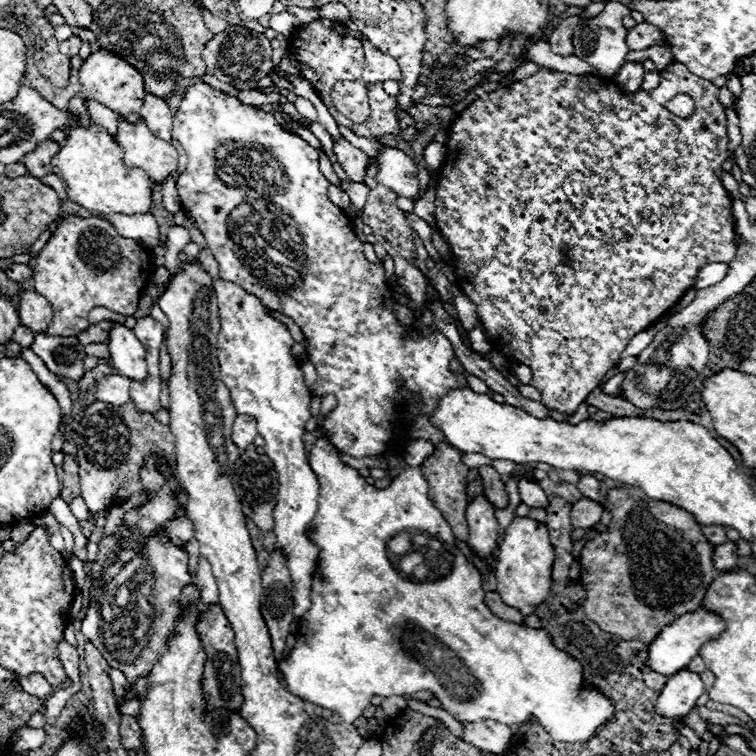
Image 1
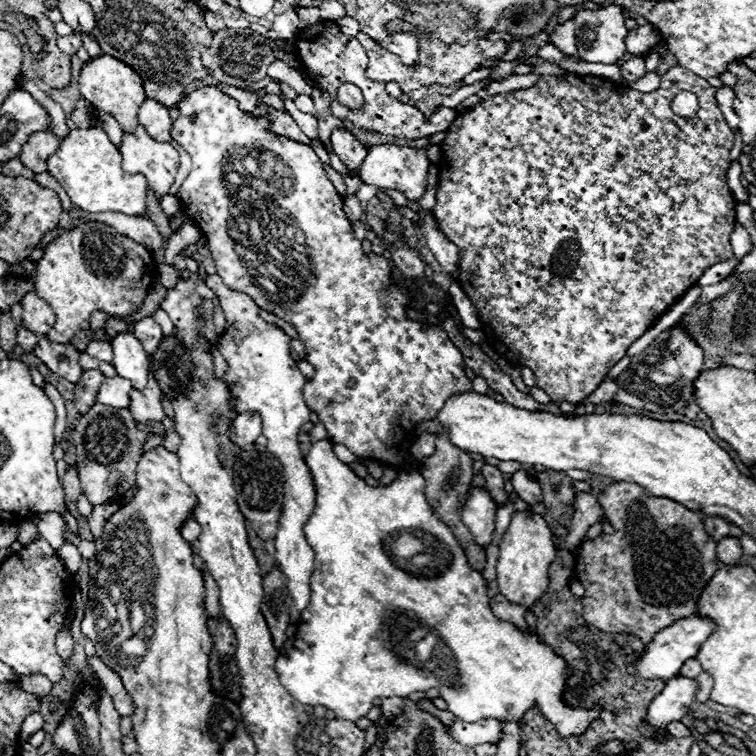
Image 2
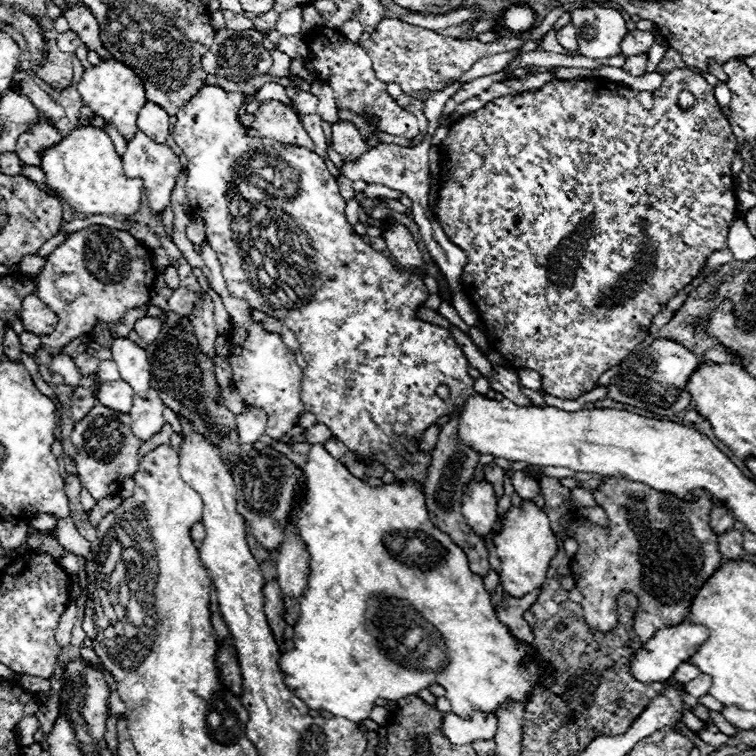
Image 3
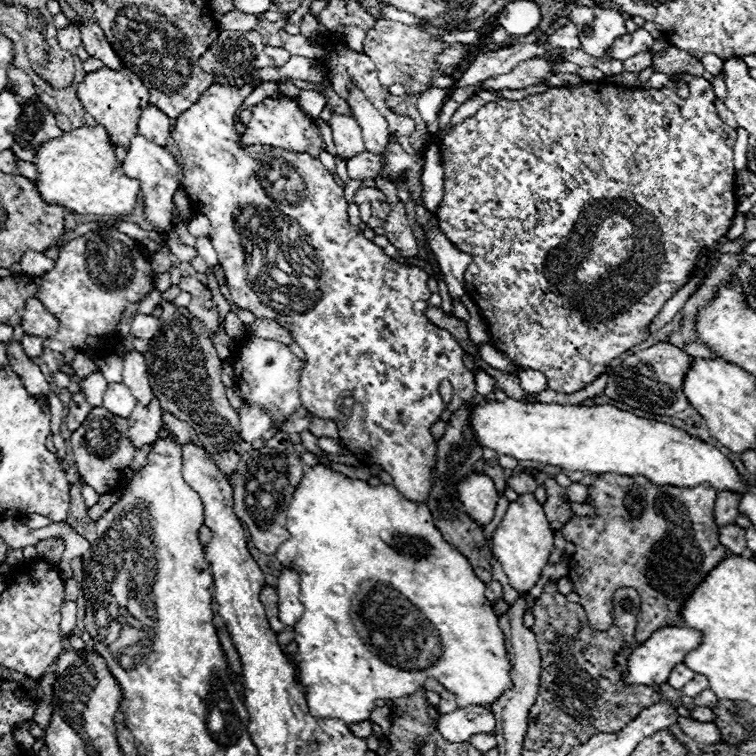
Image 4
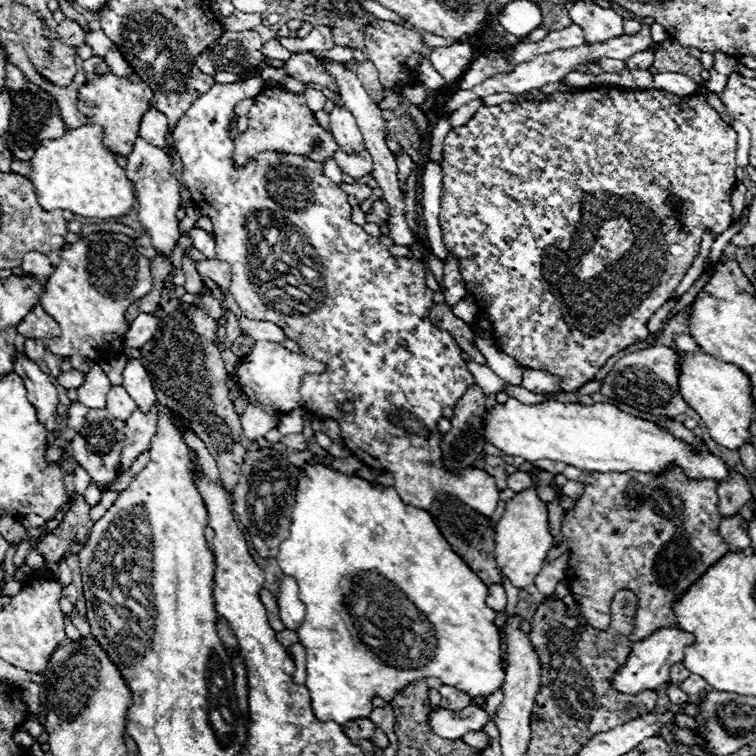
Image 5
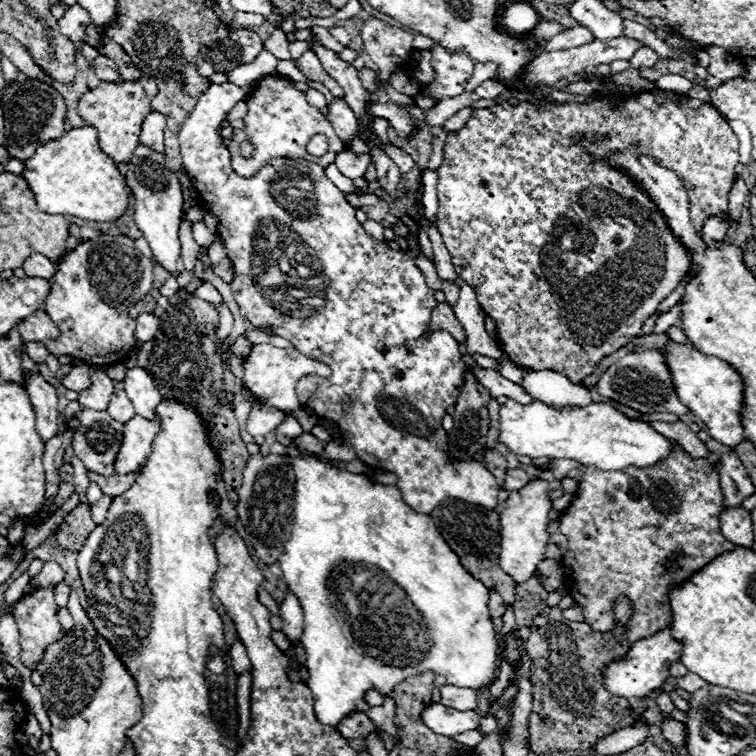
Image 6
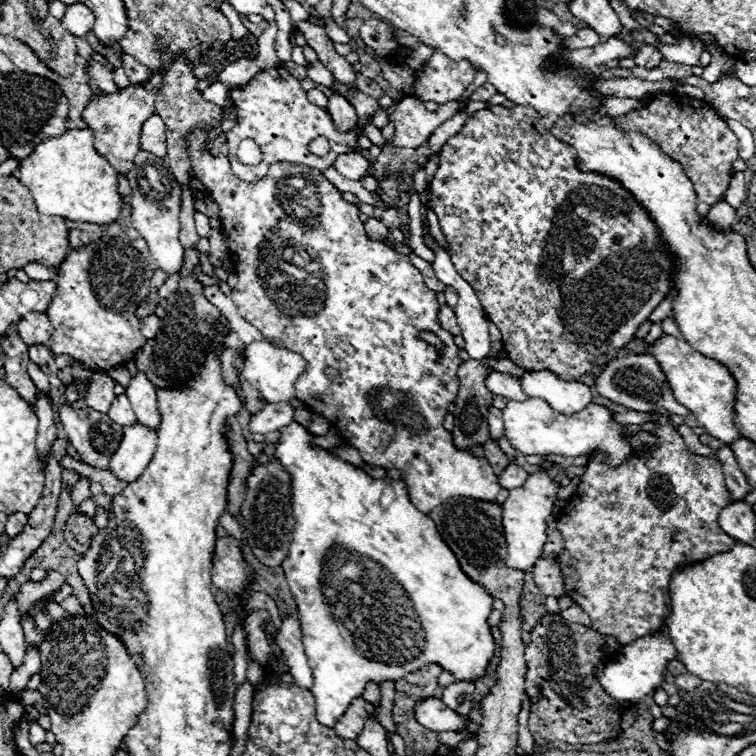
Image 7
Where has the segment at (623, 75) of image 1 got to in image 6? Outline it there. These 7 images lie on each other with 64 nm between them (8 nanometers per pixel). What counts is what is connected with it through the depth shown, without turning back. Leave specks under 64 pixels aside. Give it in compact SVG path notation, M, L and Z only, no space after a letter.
M642 46L638 50L638 54L634 54L634 58L630 58L630 66L638 68L638 70L652 68L656 62L658 62L658 54L652 48L648 48L648 46Z

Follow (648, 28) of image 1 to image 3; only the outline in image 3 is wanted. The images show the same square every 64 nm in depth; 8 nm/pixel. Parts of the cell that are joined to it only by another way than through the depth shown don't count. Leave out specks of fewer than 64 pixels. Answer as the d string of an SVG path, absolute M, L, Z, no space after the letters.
M630 30L622 40L622 54L624 56L638 56L646 54L648 48L656 42L656 34L648 30Z

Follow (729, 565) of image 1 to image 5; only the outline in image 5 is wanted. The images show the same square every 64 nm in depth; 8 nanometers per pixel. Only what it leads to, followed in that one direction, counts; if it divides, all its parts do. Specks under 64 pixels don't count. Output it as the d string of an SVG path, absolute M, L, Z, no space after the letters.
M740 516L722 518L722 522L720 522L720 534L722 534L722 540L728 546L732 546L732 550L744 552L746 548L750 548L748 524Z

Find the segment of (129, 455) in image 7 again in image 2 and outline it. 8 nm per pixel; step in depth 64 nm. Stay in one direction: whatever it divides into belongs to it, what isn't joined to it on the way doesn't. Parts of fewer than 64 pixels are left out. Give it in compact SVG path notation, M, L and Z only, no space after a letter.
M150 378L150 382L154 382L156 386L146 386L144 390L134 390L130 392L130 412L136 418L136 422L142 420L156 420L162 422L164 418L164 410L162 410L162 402L160 402L160 386L154 378Z

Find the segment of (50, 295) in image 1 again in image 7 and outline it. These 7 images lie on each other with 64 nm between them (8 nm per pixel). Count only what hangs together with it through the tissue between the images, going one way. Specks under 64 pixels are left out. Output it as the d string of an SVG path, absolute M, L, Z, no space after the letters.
M110 238L110 242L92 242L88 246L72 250L58 268L58 278L54 280L56 292L54 298L50 300L50 306L46 308L46 314L56 328L54 338L46 342L50 352L56 356L68 354L92 370L104 370L104 372L132 360L146 342L146 338L142 338L138 330L140 320L134 316L134 310L148 296L152 274L154 270L150 260L144 254L140 256L136 248L122 242L120 238L118 240Z

